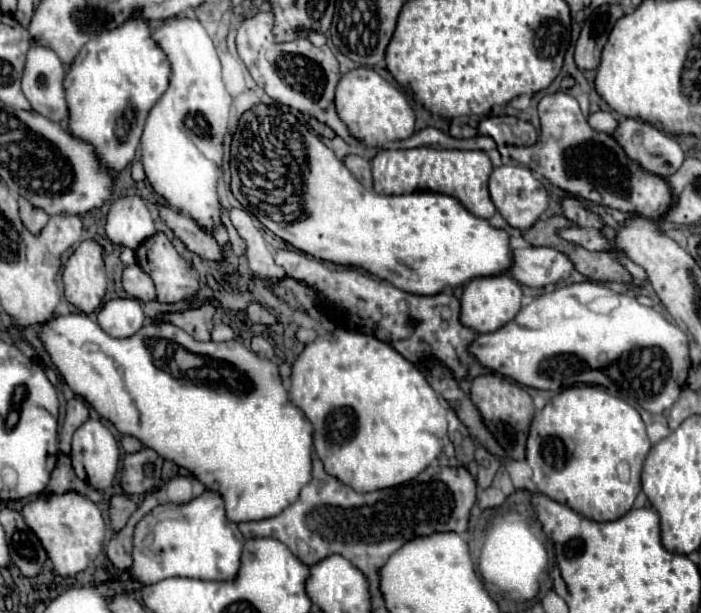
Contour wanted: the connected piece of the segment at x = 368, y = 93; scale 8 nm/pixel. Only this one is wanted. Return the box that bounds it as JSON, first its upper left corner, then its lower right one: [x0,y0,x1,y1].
[335,67,415,147]

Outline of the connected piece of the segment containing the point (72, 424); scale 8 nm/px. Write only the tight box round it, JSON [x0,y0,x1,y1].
[61,397,89,453]

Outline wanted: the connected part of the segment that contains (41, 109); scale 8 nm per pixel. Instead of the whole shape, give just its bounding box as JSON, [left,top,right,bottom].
[23,45,69,121]

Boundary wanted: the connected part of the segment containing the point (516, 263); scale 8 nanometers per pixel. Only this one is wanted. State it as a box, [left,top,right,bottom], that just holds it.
[513,247,575,287]

